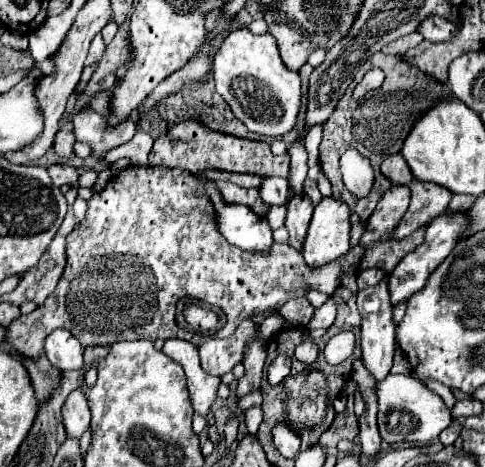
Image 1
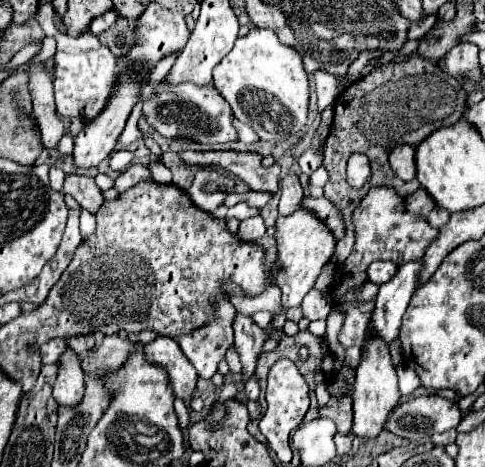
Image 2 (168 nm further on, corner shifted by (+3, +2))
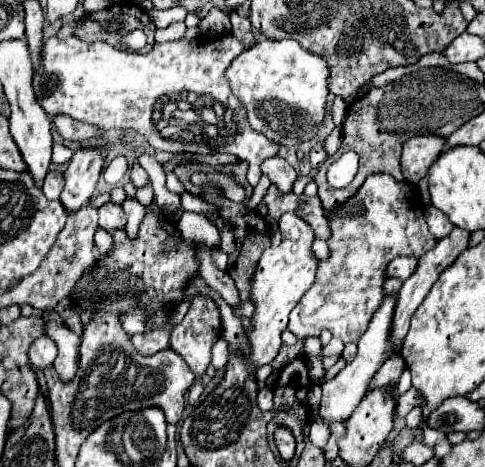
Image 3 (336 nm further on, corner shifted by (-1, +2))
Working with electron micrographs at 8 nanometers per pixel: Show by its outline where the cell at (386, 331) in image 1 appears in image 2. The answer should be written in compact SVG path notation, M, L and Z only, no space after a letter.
M372 333L366 335L366 343L362 345L362 363L356 369L356 383L352 389L352 399L354 399L352 433L356 433L358 437L376 437L382 431L388 413L400 401L398 377L396 377L396 369L392 365L390 349L380 337L372 337Z

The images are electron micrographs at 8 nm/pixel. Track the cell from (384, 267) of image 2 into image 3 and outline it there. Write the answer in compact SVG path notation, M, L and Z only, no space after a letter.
M396 257L388 265L388 277L398 277L398 279L406 281L416 271L416 267L418 267L416 257Z

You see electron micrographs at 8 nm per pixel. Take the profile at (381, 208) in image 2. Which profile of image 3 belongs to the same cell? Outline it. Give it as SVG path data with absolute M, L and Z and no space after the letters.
M370 175L358 193L334 213L326 213L326 219L330 221L330 255L326 261L318 261L314 285L292 309L288 331L306 339L328 329L344 343L356 343L386 297L386 265L398 255L422 257L436 245L436 239L428 231L416 187L396 183L390 175Z

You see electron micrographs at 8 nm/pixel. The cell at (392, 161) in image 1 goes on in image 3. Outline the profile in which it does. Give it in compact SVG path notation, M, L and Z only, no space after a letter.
M418 135L404 143L402 153L402 173L408 183L418 183L426 177L430 163L438 159L438 155L444 151L446 139L438 135Z

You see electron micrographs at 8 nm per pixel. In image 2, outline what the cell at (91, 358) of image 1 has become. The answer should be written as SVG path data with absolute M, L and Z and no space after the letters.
M80 335L80 337L72 337L72 339L68 339L68 345L70 345L70 349L76 353L76 355L82 355L82 353L86 353L86 351L90 351L94 345L96 345L96 339L94 339L94 335Z

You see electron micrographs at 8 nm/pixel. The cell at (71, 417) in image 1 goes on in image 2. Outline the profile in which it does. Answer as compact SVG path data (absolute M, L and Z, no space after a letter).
M68 349L60 359L60 371L54 385L54 399L62 407L74 407L80 405L84 397L84 373L80 369L78 355L74 355L72 349Z

